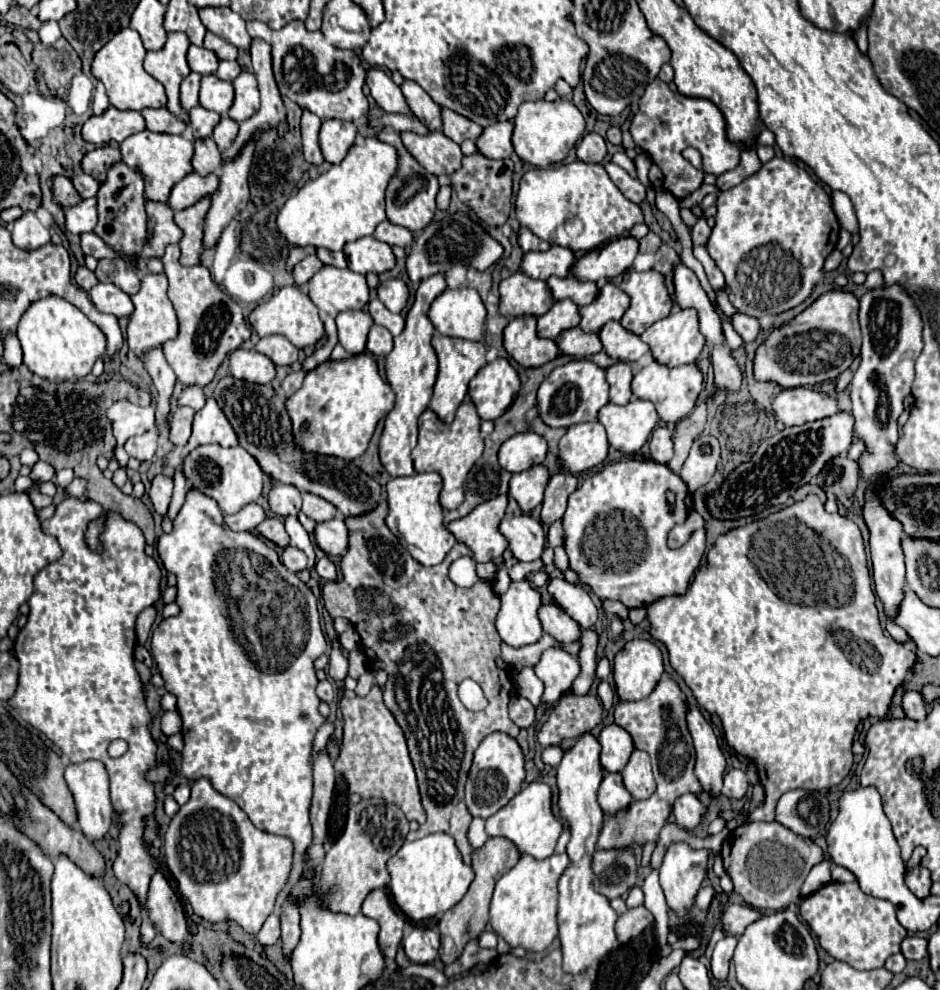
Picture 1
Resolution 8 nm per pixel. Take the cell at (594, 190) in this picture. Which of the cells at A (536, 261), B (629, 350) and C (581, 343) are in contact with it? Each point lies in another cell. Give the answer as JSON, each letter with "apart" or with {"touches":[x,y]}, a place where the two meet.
{"A":{"touches":[566,246]},"B":"apart","C":"apart"}

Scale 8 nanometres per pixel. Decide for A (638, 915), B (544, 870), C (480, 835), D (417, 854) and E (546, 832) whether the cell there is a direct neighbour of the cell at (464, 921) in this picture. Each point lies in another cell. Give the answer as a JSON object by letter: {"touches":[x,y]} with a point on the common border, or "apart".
{"A":"apart","B":{"touches":[494,888]},"C":{"touches":[482,844]},"D":{"touches":[463,895]},"E":{"touches":[509,840]}}

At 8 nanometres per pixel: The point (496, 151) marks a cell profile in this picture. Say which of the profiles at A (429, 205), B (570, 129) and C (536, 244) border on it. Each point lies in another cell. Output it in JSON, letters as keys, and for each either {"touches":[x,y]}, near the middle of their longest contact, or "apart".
{"A":"apart","B":{"touches":[511,136]},"C":"apart"}

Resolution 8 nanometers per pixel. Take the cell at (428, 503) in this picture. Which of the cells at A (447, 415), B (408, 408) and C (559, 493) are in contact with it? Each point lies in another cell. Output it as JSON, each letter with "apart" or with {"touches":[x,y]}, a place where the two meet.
{"A":"apart","B":{"touches":[403,475]},"C":"apart"}

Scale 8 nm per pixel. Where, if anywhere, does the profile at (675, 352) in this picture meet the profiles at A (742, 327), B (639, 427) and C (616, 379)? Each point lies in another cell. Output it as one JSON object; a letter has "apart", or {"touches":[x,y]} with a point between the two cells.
{"A":"apart","B":"apart","C":"apart"}

